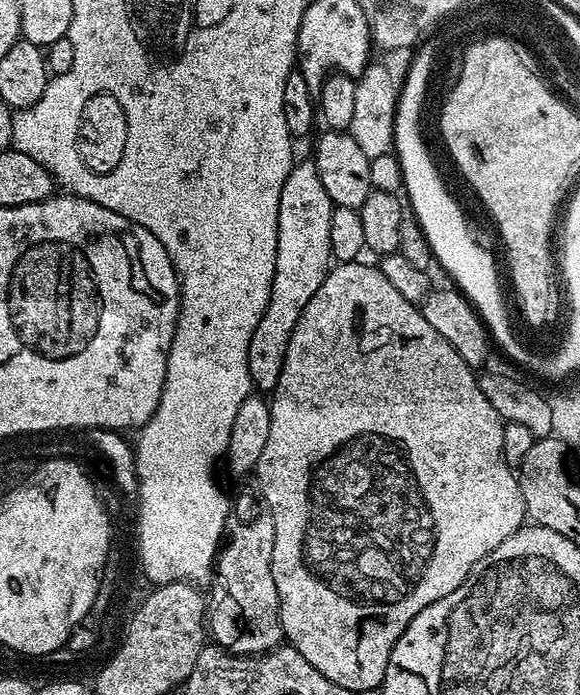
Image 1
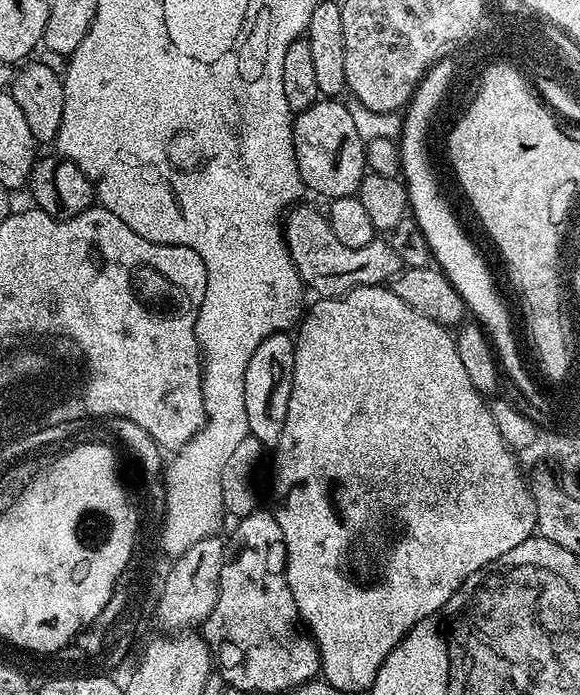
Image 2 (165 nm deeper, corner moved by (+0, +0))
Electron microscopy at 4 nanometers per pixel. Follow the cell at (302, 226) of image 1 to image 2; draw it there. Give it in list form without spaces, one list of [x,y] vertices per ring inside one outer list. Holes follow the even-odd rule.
[[[275,332],[258,350],[254,350],[254,358],[250,358],[250,366],[246,366],[246,422],[248,434],[258,438],[258,442],[268,450],[275,449],[278,438],[282,438],[282,429],[286,427],[286,409],[290,406],[290,390],[294,390],[294,350],[296,341],[288,332]]]

